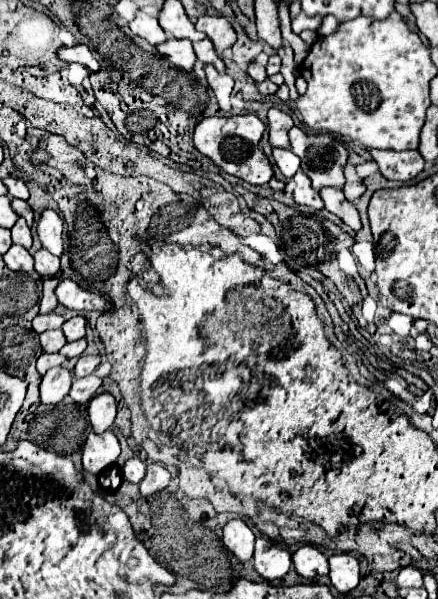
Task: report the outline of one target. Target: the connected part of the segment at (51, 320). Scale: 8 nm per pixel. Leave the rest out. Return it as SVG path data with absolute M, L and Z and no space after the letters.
M50 312L50 314L38 314L36 318L34 318L34 330L38 332L38 334L42 334L42 332L46 332L46 330L52 330L52 328L60 328L62 324L64 324L64 318L60 316L60 314L56 314L56 312Z

